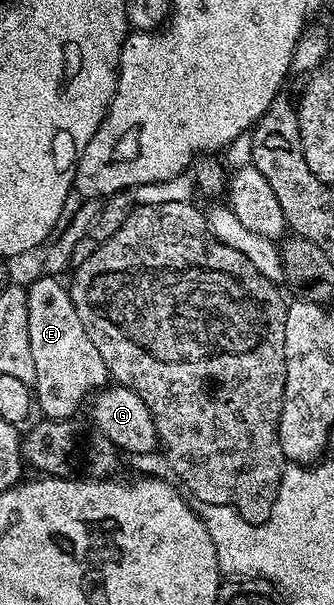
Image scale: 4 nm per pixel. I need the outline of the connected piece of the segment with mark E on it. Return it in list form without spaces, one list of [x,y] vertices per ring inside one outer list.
[[[44,277],[26,287],[29,352],[35,373],[33,398],[44,419],[70,419],[71,413],[83,401],[84,405],[92,392],[108,385],[109,375],[105,360],[101,360],[101,352],[93,348],[93,340],[89,340],[77,316],[77,308],[73,308],[70,289],[64,283],[62,286],[58,277]]]

